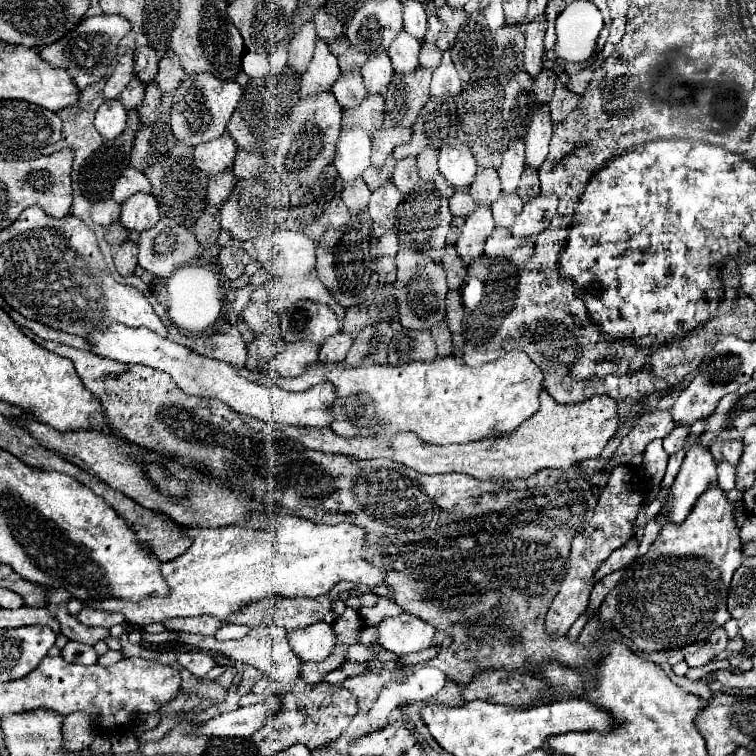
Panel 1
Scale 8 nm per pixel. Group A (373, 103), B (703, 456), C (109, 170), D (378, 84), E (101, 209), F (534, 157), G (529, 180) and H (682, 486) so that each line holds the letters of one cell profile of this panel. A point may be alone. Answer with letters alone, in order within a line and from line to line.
A
B H
C
D
E
F
G

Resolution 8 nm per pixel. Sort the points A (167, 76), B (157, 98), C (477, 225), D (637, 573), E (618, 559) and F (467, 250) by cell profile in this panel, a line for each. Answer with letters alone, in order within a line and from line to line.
A
B
C F
D
E

